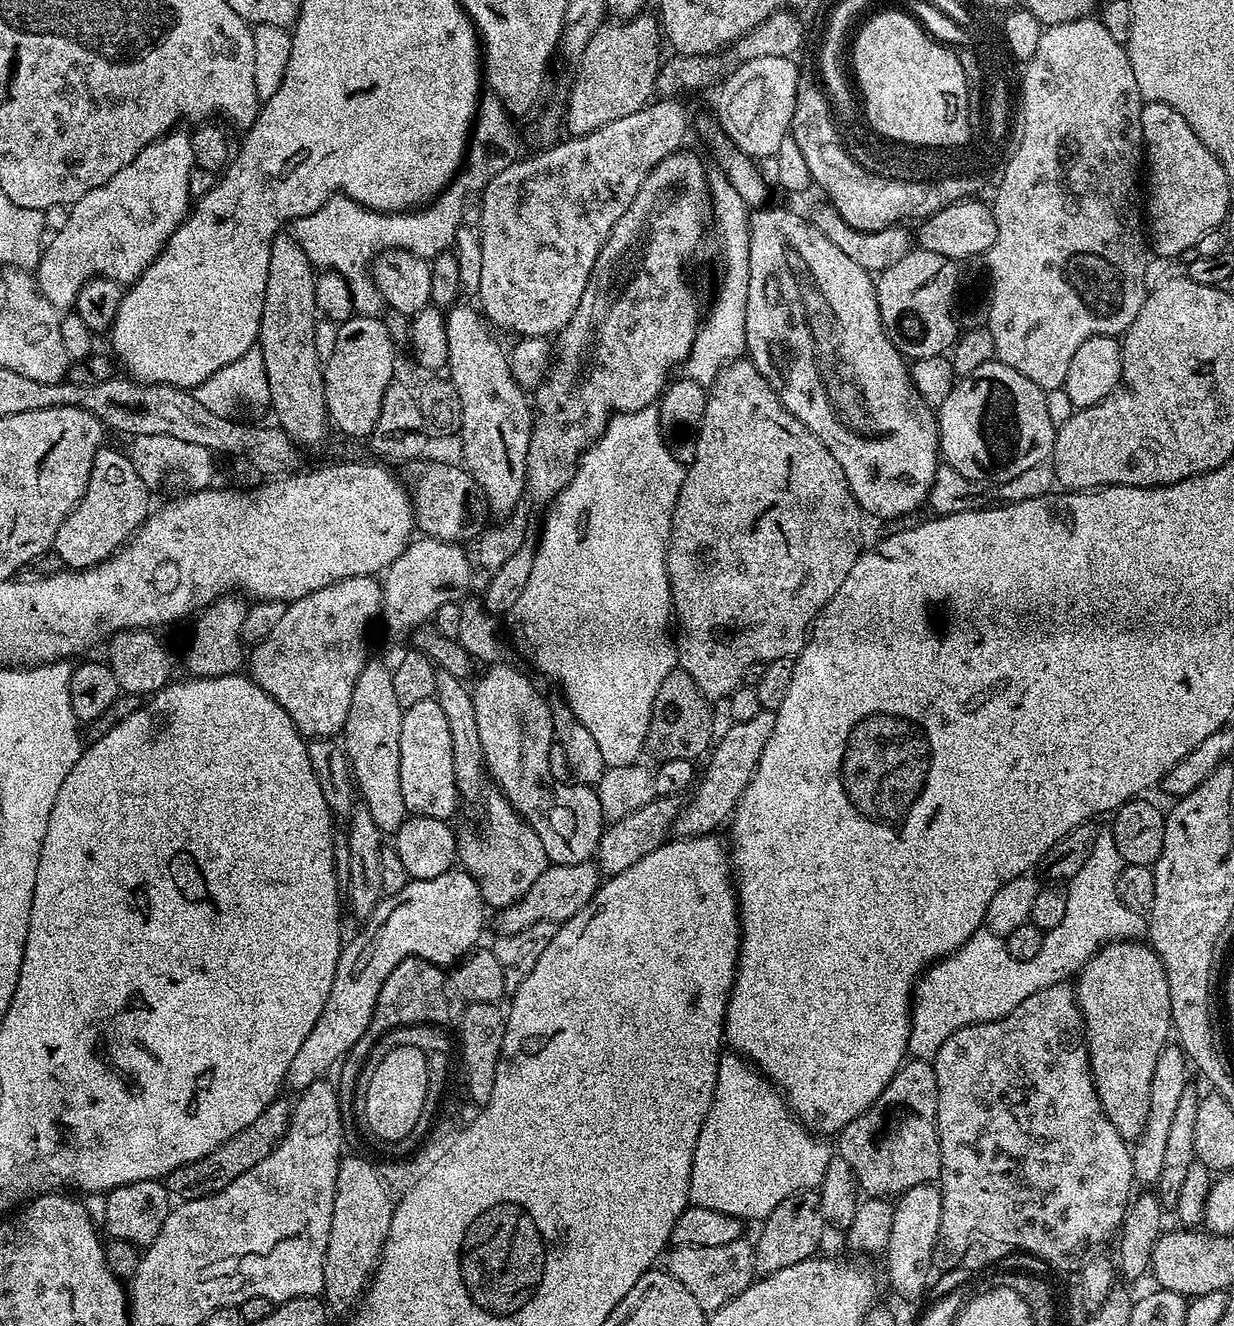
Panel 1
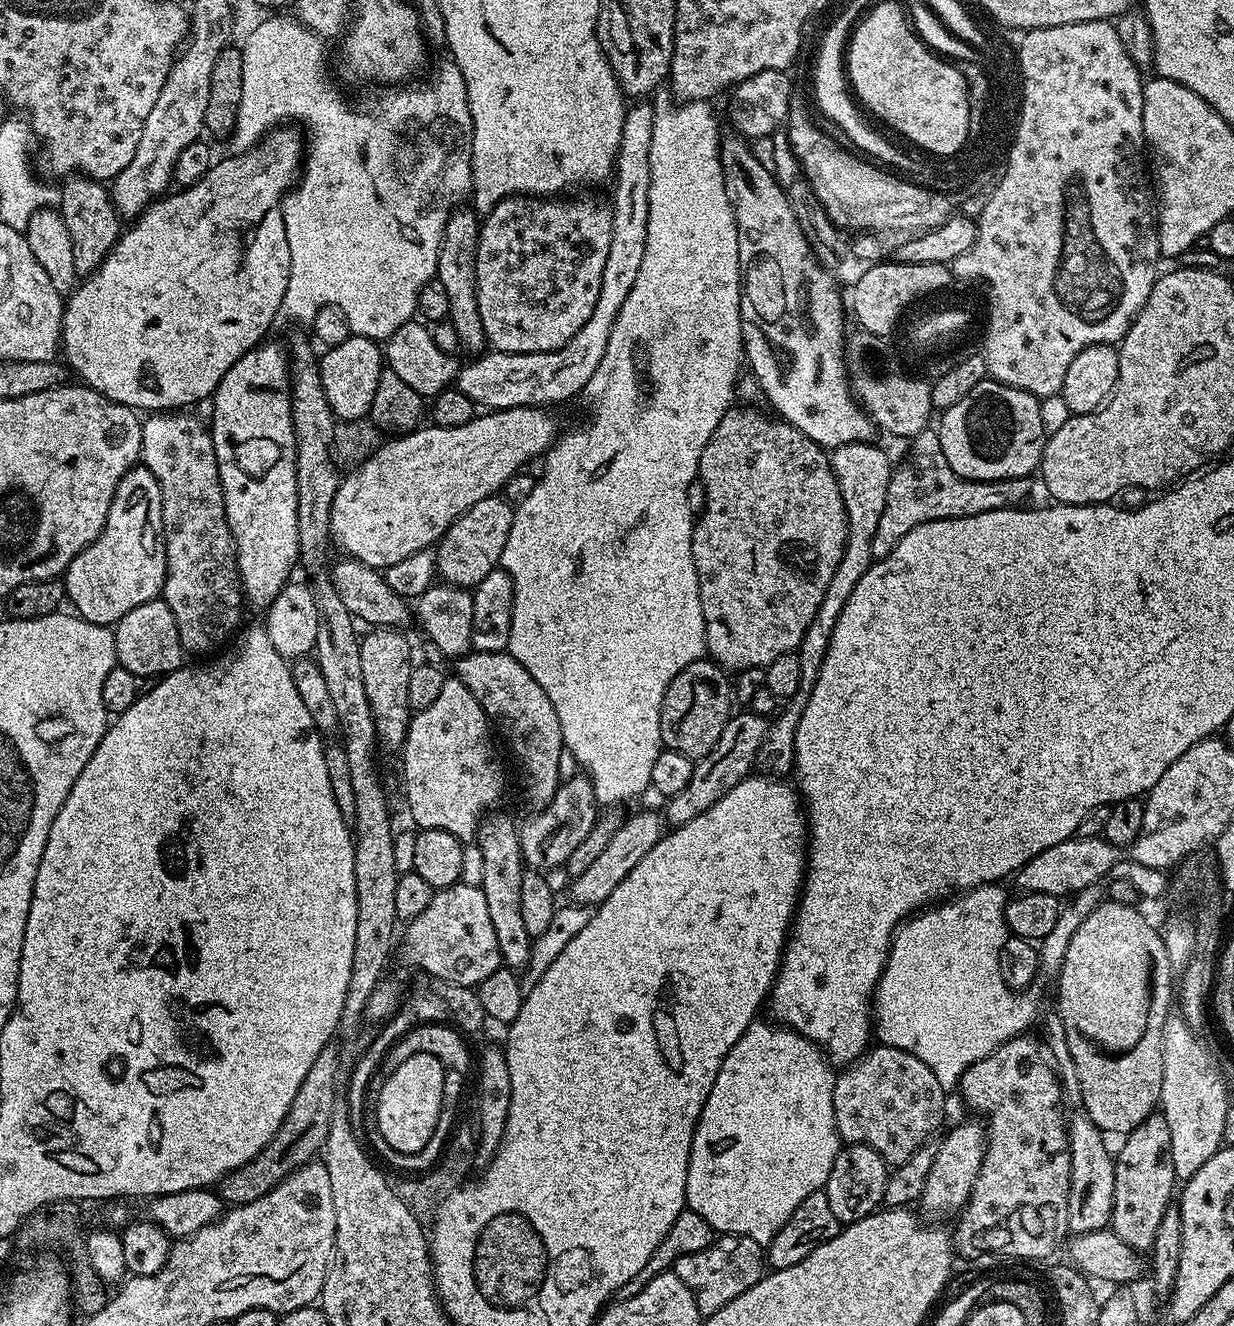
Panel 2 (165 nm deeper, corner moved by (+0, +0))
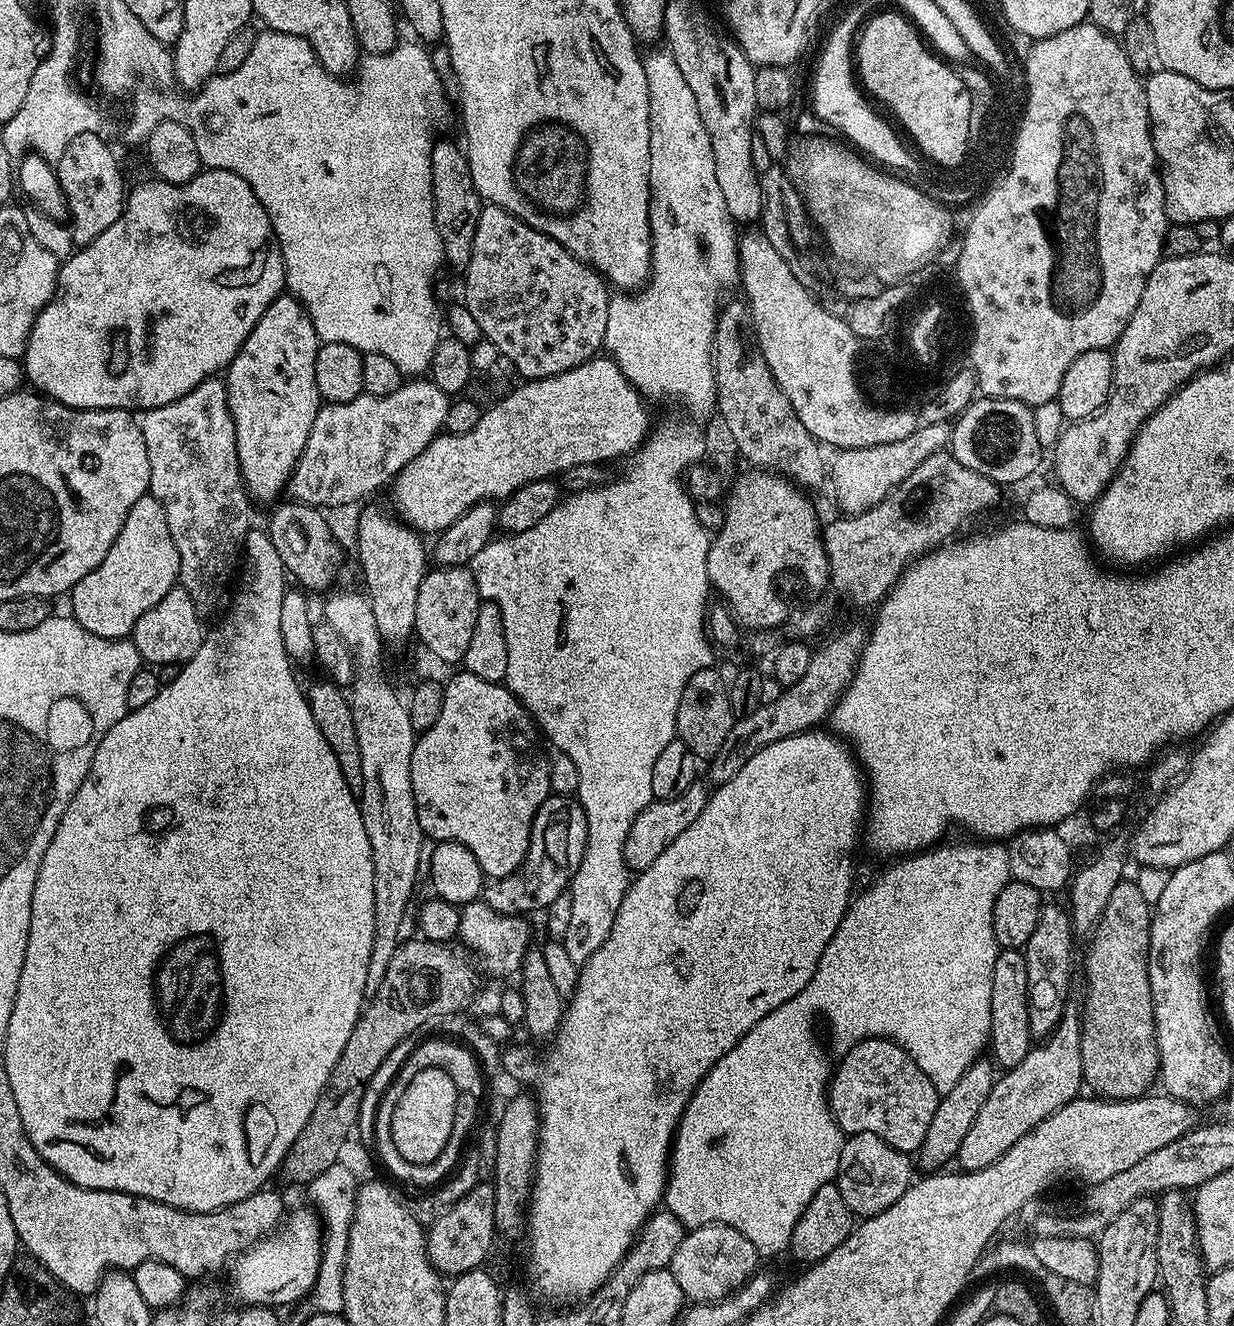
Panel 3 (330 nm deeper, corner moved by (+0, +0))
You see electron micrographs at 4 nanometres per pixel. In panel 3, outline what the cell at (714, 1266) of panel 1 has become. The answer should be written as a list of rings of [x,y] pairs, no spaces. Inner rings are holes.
[[[704,1224],[701,1228],[685,1231],[682,1242],[674,1258],[668,1263],[667,1269],[674,1274],[678,1286],[682,1286],[685,1301],[692,1304],[715,1304],[717,1300],[725,1300],[727,1296],[737,1292],[754,1275],[758,1268],[756,1260],[758,1261],[756,1247],[754,1242],[750,1242],[750,1238],[746,1238],[746,1234],[734,1230],[734,1226],[729,1224]]]

